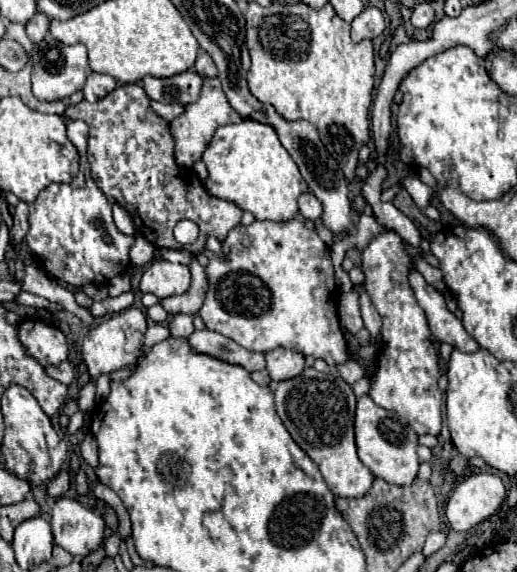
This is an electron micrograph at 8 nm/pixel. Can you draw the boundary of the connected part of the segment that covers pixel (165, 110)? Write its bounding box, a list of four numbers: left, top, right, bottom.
[152,101,184,121]

